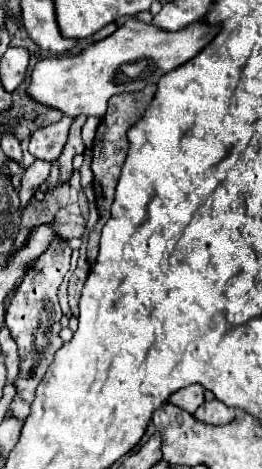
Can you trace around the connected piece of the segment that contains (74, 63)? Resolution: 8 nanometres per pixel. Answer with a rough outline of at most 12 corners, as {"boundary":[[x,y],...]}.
{"boundary":[[131,18],[77,56],[51,56],[27,94],[103,118],[199,54],[219,26],[169,32]]}

